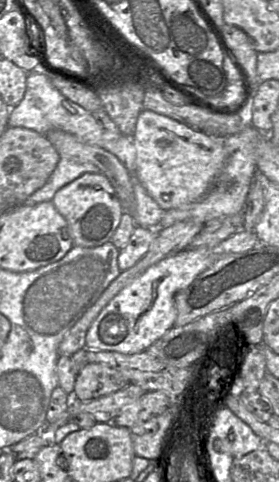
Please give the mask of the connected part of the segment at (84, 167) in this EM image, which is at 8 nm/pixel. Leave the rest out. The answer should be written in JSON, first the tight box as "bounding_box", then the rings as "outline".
{"bounding_box":[23,157,101,205],"outline":[[[60,157],[48,181],[30,195],[23,204],[35,205],[40,202],[51,201],[60,188],[74,181],[84,173],[101,173],[101,171],[91,163],[80,164],[66,157]]]}

